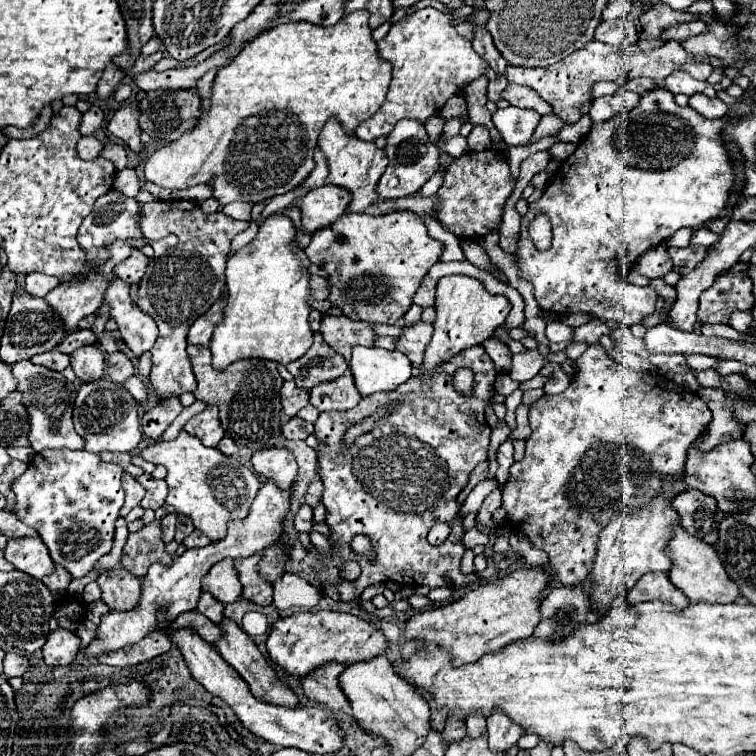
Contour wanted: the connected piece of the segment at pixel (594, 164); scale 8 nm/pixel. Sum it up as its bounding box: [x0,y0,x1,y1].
[516,87,734,325]

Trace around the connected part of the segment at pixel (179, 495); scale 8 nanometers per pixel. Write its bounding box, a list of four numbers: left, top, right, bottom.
[140,431,260,541]

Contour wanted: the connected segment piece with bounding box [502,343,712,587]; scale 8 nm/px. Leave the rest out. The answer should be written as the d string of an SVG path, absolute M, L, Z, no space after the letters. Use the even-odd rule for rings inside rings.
M600 343L590 345L578 359L576 359L576 373L568 385L568 389L560 395L542 395L538 401L534 401L530 405L530 413L528 413L528 421L532 427L532 435L526 441L526 455L522 461L514 463L510 469L510 479L504 487L502 493L502 507L508 513L508 519L512 521L514 529L522 531L530 543L536 549L542 549L548 553L550 557L550 567L556 573L556 577L560 579L562 585L582 585L590 571L592 571L592 561L596 557L596 543L598 543L598 533L608 525L608 521L616 515L616 513L626 513L626 511L634 511L640 509L640 505L646 505L646 501L654 499L654 495L660 493L660 485L662 485L662 477L668 473L680 473L686 465L686 455L688 455L688 447L692 445L692 441L696 437L700 437L700 433L706 429L706 425L710 423L710 409L708 405L692 391L678 387L676 383L672 383L670 379L656 375L656 373L644 373L644 371L634 371L622 363L618 363L616 359L612 359L604 347Z

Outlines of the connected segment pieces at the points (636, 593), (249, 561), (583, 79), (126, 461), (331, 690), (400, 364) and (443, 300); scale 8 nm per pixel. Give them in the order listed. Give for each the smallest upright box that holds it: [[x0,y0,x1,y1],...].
[[628,573,690,607],[234,555,272,605],[504,41,712,125],[100,451,144,477],[302,661,350,713],[350,347,412,395],[422,275,512,371]]

